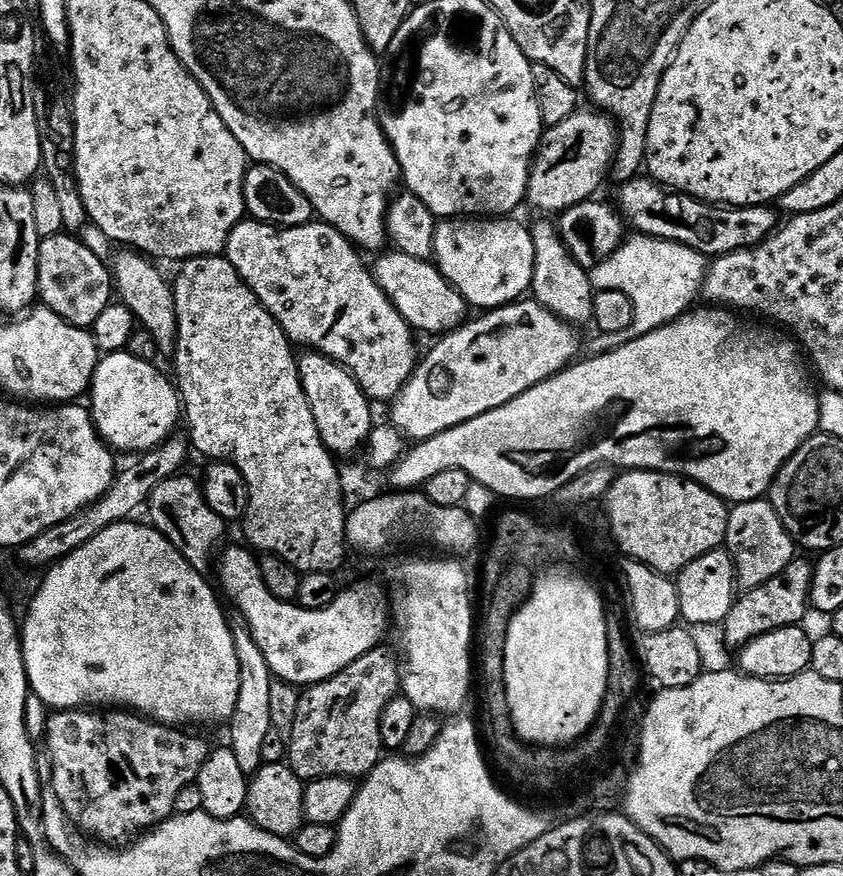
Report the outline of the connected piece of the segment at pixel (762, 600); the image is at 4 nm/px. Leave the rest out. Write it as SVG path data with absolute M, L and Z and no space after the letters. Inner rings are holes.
M797 558L788 563L786 570L770 582L766 582L757 588L749 588L732 605L730 614L722 625L724 640L733 650L739 650L745 644L749 644L754 638L758 638L767 632L773 632L779 628L795 628L801 623L807 612L810 612L810 597L812 595L813 561Z

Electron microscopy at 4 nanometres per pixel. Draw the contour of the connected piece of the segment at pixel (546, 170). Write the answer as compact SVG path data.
M578 110L570 118L566 118L566 122L558 122L558 126L553 128L548 128L547 131L543 133L540 137L540 147L536 150L536 155L532 161L532 170L528 174L528 194L526 197L527 203L530 205L533 204L534 207L540 211L540 214L552 214L548 212L553 212L553 214L559 214L565 212L568 208L573 208L578 206L584 200L593 199L597 195L596 192L600 188L600 183L604 180L604 175L609 175L610 169L613 167L614 161L616 159L616 142L618 139L618 129L615 124L612 123L609 117L605 116L603 112L599 110Z

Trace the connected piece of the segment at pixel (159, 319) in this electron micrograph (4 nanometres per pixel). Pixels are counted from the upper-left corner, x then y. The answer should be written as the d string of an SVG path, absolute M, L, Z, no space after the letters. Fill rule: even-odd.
M124 250L121 253L121 256L119 253L110 264L115 295L119 303L125 304L135 314L137 325L156 339L161 353L171 353L176 347L178 318L169 277L167 280L149 257L135 250Z

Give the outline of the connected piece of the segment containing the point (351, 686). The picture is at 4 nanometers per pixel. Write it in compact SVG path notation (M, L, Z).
M373 650L358 658L346 670L336 676L323 680L321 684L314 684L303 689L298 718L294 718L294 726L287 741L287 763L292 765L300 779L307 782L321 780L327 776L346 776L349 778L367 777L368 773L376 769L385 751L382 742L382 710L390 706L395 696L402 692L402 664L395 660L388 652Z

